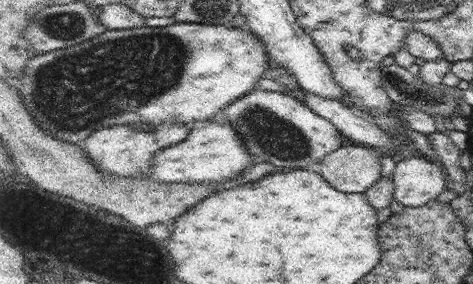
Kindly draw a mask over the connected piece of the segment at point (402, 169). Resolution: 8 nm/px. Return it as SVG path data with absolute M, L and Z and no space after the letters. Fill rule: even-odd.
M420 155L398 158L397 165L390 176L395 182L393 198L401 202L404 207L420 207L436 199L444 192L448 179L440 160L432 161Z

